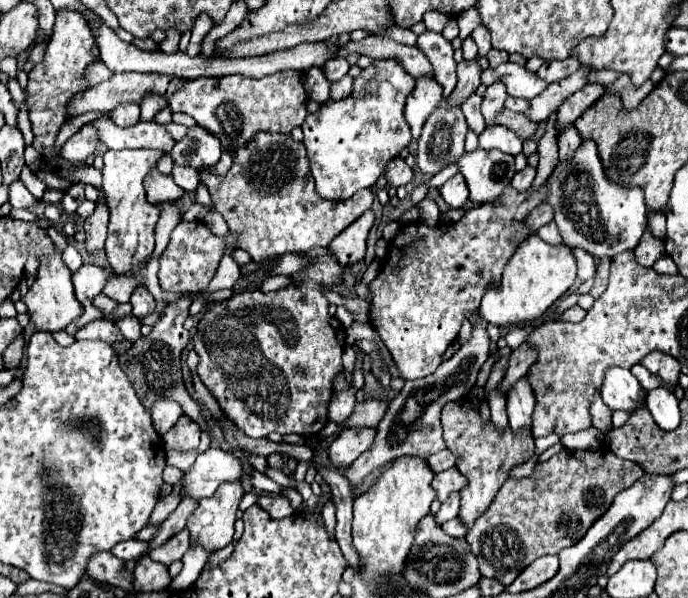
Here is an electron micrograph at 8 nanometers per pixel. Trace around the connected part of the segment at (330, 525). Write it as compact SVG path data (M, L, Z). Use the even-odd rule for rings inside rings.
M329 501L329 503L321 509L321 515L323 515L325 529L327 529L329 537L333 539L333 537L335 537L335 507L333 507L333 501Z

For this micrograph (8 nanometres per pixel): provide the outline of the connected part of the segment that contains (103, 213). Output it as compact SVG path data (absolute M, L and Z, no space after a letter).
M97 203L93 215L85 219L85 247L91 255L103 249L107 237L107 223L109 223L109 209L105 203Z

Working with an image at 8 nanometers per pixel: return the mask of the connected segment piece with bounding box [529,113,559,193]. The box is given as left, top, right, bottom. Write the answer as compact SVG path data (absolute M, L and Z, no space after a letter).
M551 113L545 119L545 133L539 139L539 147L537 147L537 153L539 153L537 177L533 179L529 193L535 193L537 189L541 189L541 185L547 181L549 173L553 173L553 169L555 169L555 165L559 161L557 159L557 129L555 129L555 123L557 123L557 113Z

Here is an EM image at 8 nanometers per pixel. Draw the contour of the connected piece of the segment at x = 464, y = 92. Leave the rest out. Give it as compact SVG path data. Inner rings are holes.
M471 59L471 61L461 61L457 65L457 85L453 89L453 93L449 95L449 105L461 105L463 97L469 97L469 93L473 93L481 79L481 67L477 63L477 59Z

